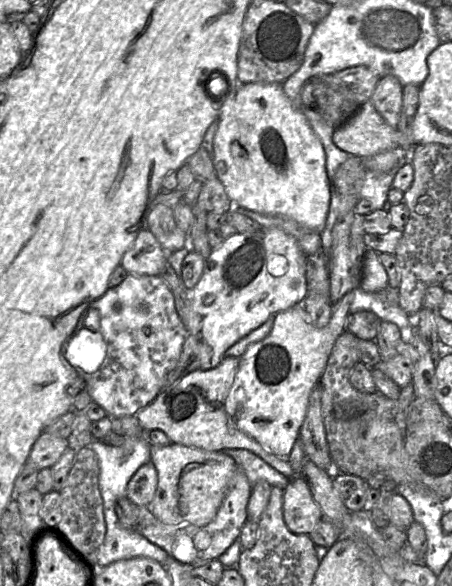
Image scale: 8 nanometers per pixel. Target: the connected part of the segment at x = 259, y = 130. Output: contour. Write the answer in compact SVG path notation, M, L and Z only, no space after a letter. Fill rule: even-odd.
M238 84L222 101L213 141L212 162L216 176L234 207L265 215L284 216L317 233L324 229L331 195L324 149L306 117L283 92L282 84Z

